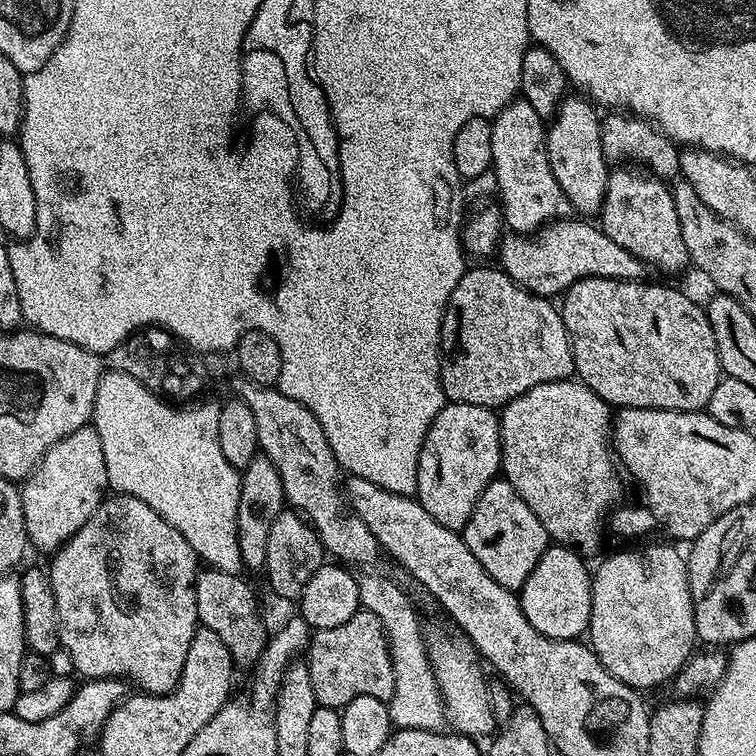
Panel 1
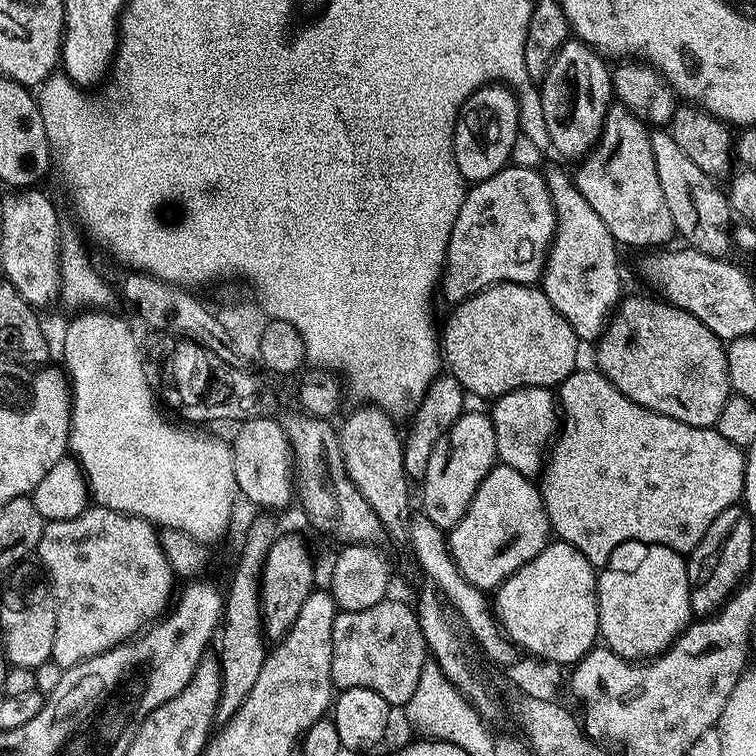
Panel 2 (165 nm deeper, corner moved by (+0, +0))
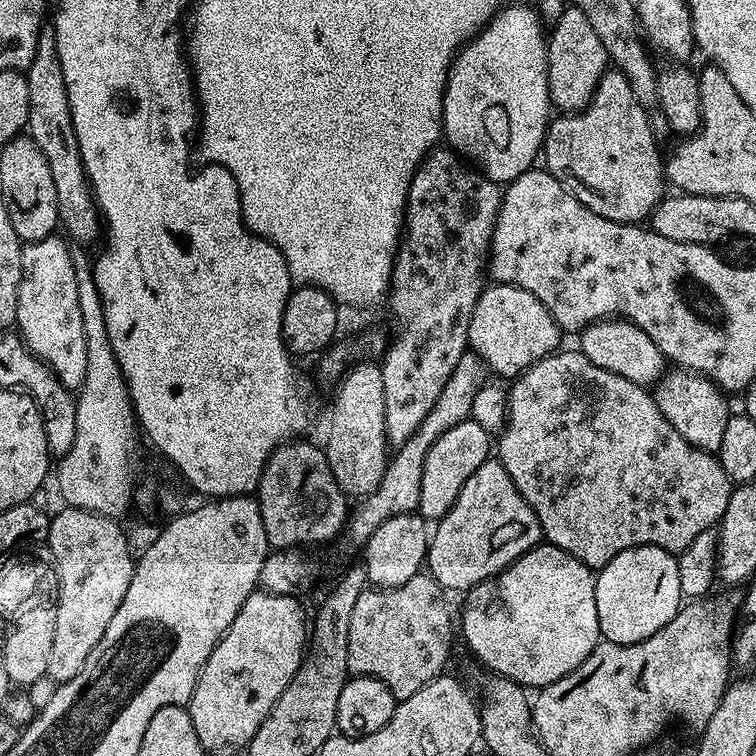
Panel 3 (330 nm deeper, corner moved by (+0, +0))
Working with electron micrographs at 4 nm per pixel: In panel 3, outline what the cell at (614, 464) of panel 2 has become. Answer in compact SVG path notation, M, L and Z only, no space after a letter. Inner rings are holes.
M579 350L564 351L557 351L542 358L538 363L531 364L525 372L511 381L512 388L507 389L508 418L504 421L503 429L498 436L498 458L502 466L506 466L506 474L510 474L514 486L518 486L518 494L522 494L534 510L543 539L566 550L566 554L578 558L586 567L593 570L604 568L622 550L647 544L653 544L673 554L684 552L686 546L690 546L690 542L694 542L694 538L702 534L702 530L719 525L720 519L724 517L726 502L730 502L730 494L734 487L726 470L722 470L719 459L713 453L690 446L690 442L686 442L686 438L682 438L682 434L678 434L678 430L674 430L674 426L666 422L666 418L658 410L655 395L645 385L630 382L630 378L622 378L618 374L610 374L610 370L602 370L602 366L594 366L594 362L590 362L590 358L586 358Z

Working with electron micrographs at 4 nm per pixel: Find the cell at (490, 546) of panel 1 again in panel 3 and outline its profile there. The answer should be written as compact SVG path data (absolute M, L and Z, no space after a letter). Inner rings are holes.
M490 458L466 478L466 486L458 494L454 506L435 525L428 545L427 571L435 578L441 589L452 592L467 593L468 589L478 586L484 580L490 580L498 573L509 568L512 563L525 556L532 548L541 543L540 523L534 510L526 502L522 494L518 494L518 486L506 474L506 466L502 466L499 458Z

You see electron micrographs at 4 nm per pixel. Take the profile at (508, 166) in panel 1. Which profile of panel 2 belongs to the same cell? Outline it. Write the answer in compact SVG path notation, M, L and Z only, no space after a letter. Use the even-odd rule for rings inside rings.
M560 168L543 173L552 195L556 211L556 236L548 249L548 261L544 264L542 290L546 298L570 322L577 341L599 341L605 335L614 313L622 299L620 293L620 260L616 257L618 245L606 230L606 222L598 218L590 202L582 198L576 189L575 179Z

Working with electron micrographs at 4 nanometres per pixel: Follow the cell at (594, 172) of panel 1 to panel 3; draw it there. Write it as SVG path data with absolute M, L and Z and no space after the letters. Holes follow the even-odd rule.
M571 6L565 8L559 20L551 25L548 36L548 81L553 105L564 114L587 108L609 64L606 46L594 34L586 14Z

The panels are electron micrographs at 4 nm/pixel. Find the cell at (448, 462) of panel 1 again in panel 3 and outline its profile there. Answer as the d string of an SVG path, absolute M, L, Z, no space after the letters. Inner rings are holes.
M471 418L458 422L430 446L430 454L426 454L426 467L422 469L422 498L418 498L418 512L429 522L439 522L454 506L462 486L466 486L466 478L482 466L482 462L490 459L488 452L490 434L478 426Z

